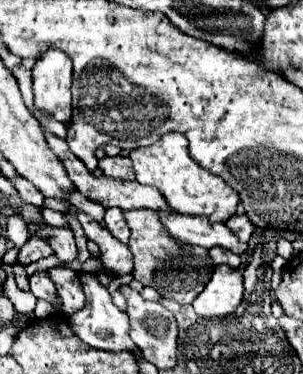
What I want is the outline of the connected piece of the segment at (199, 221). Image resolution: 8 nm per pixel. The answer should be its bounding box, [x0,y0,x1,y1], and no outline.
[158,212,248,254]

